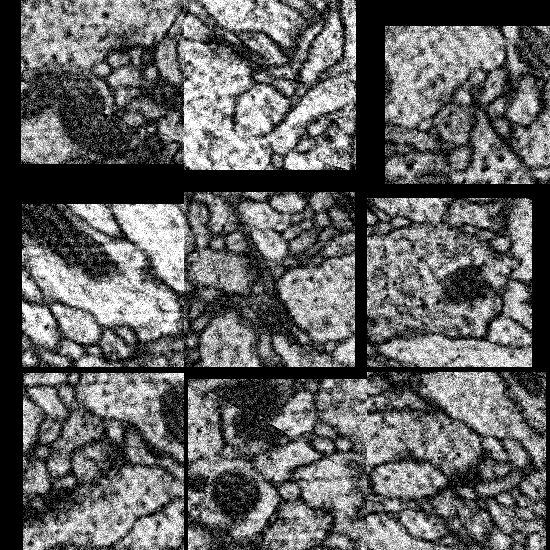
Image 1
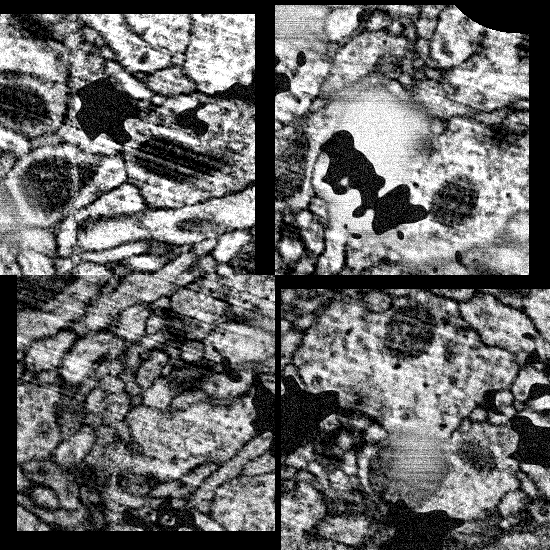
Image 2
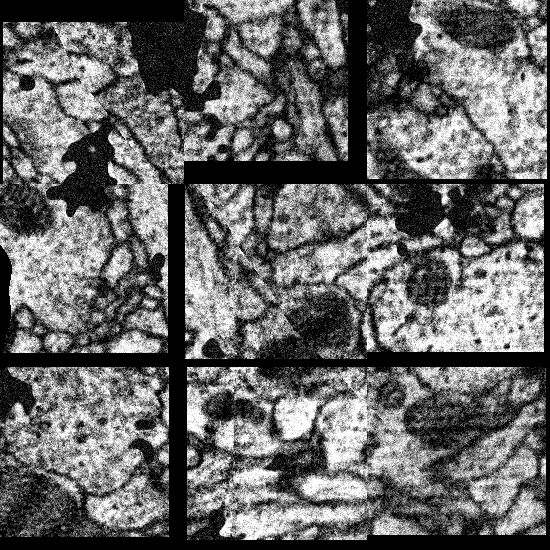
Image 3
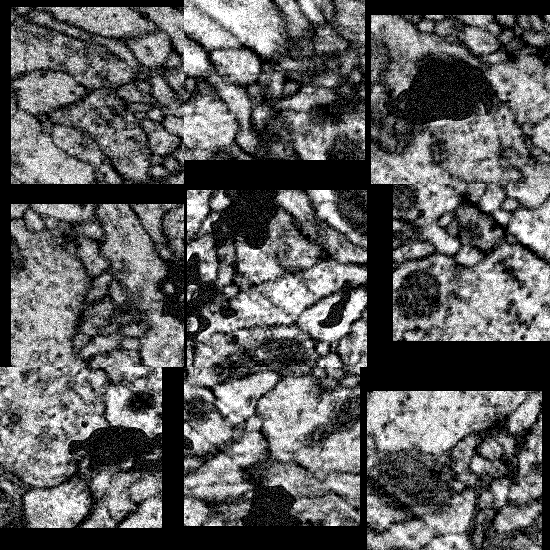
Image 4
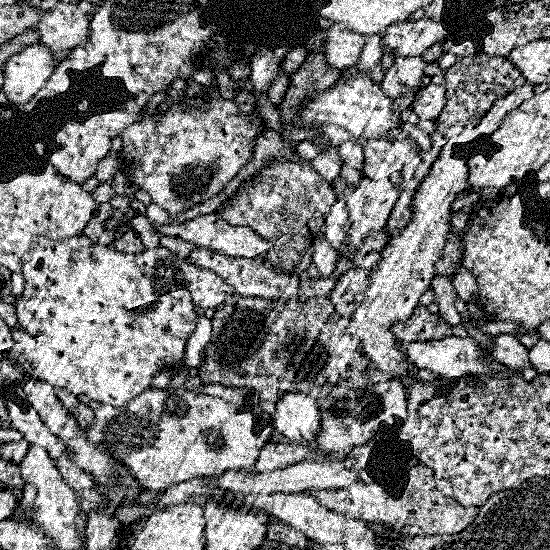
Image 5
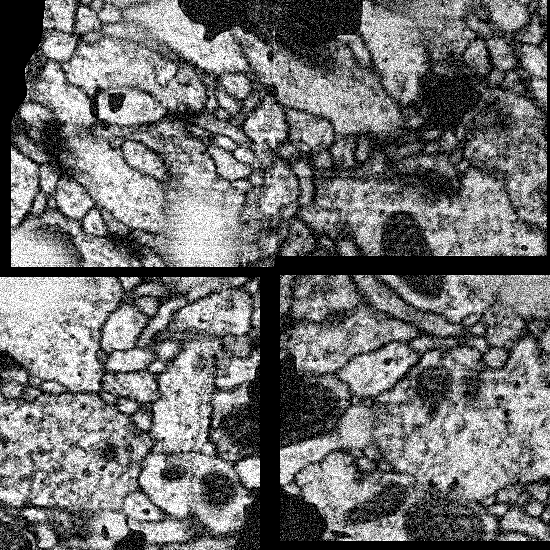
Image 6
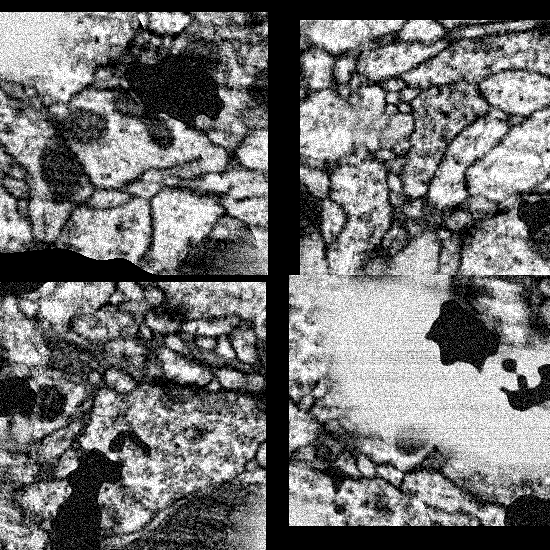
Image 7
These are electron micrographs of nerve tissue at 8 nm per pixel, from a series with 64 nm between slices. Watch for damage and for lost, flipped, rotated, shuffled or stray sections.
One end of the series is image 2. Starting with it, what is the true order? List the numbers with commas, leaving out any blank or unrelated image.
2, 1, 6, 4, 3, 5, 7

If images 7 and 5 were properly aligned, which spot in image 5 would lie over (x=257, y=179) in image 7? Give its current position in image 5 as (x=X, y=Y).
(x=298, y=450)

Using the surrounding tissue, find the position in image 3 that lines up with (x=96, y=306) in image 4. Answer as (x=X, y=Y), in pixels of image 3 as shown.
(x=125, y=266)

